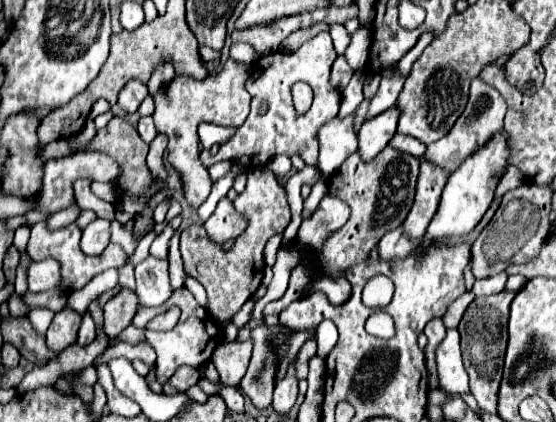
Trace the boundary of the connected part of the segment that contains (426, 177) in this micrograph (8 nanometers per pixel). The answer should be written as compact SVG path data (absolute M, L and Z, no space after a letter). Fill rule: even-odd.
M420 162L420 176L418 176L414 204L412 204L408 218L402 224L404 230L408 230L408 234L412 234L412 238L424 236L426 226L430 224L430 220L438 208L440 194L442 194L446 180L448 180L448 176L442 168L438 168L430 162Z

